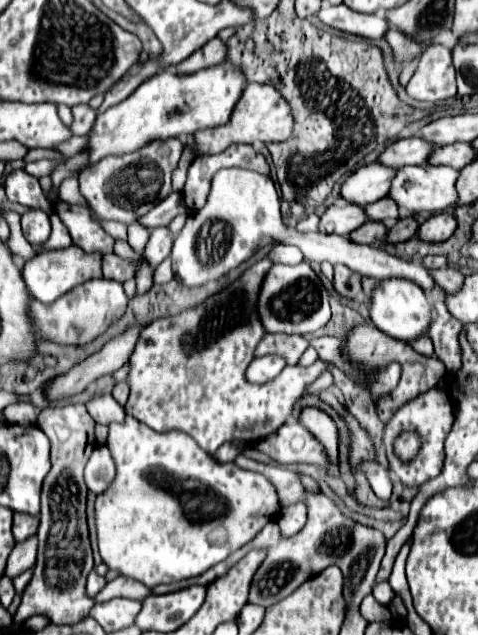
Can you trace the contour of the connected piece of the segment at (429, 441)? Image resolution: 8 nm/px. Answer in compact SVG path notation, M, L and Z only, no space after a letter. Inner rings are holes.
M439 387L423 393L423 397L417 397L415 401L409 401L405 405L401 405L395 415L385 423L385 435L383 435L383 443L387 449L387 459L389 459L389 467L391 471L407 485L407 487L421 487L425 481L429 481L437 477L443 469L445 459L444 441L453 425L453 409L451 409L451 399L447 397L447 393ZM401 431L416 431L423 439L423 447L419 451L419 457L411 463L411 465L403 465L395 455L393 455L393 439L397 437L397 433Z

